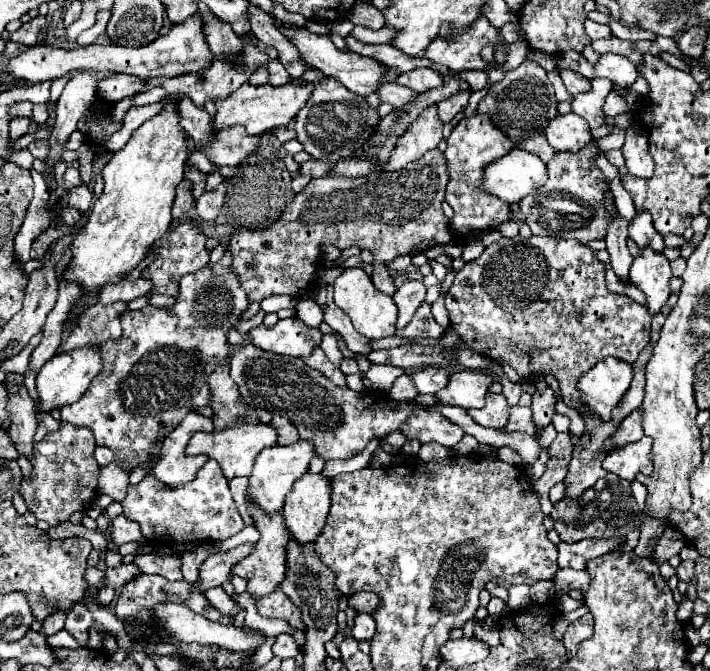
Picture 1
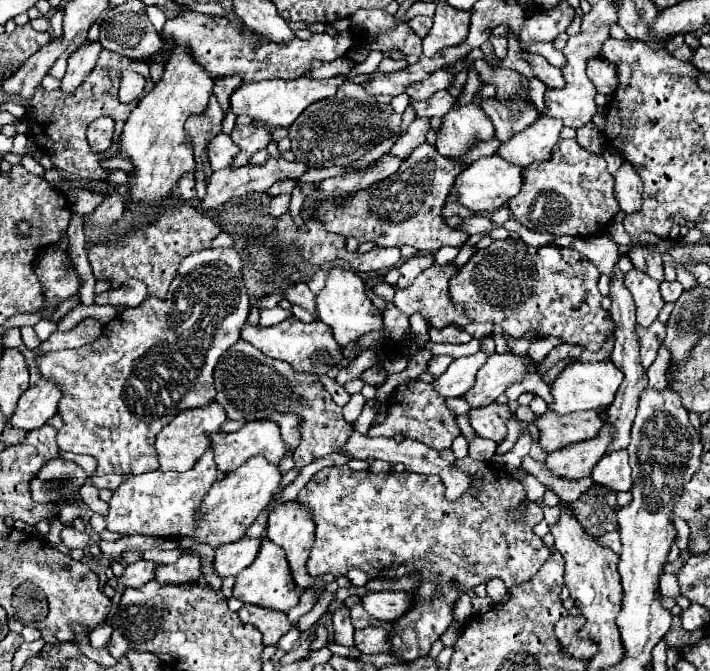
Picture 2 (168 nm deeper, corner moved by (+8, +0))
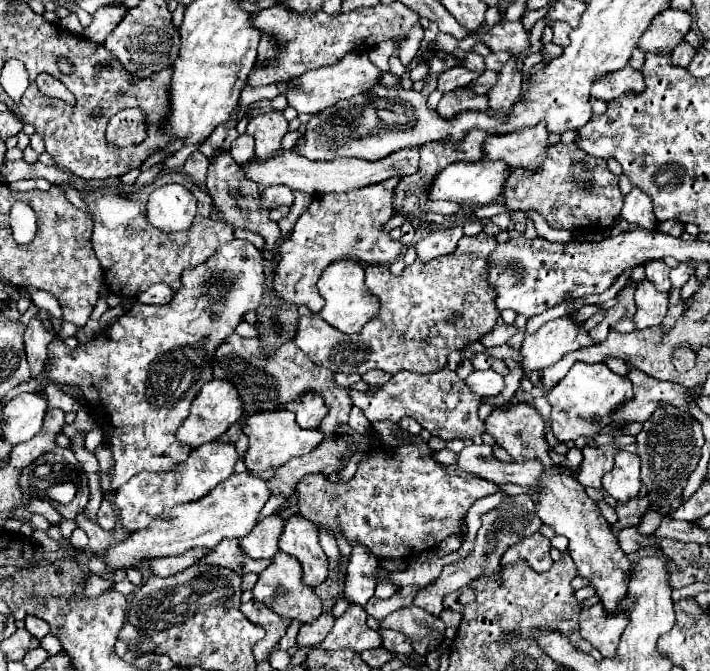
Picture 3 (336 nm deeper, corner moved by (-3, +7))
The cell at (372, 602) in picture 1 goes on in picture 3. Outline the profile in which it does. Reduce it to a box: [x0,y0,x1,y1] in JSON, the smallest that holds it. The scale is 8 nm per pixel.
[413,495,541,615]

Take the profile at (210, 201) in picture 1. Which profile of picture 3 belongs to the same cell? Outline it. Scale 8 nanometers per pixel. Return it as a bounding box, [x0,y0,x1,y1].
[245,149,419,195]

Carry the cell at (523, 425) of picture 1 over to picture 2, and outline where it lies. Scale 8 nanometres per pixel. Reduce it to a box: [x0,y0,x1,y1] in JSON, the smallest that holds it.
[530,408,606,452]

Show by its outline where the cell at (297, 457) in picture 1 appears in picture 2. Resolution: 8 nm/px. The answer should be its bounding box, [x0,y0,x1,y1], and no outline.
[192,456,282,548]

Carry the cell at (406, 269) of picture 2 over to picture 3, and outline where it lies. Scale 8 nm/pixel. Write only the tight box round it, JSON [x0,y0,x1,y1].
[415,227,463,261]

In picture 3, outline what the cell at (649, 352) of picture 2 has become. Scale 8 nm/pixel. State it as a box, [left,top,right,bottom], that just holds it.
[661,287,687,331]

